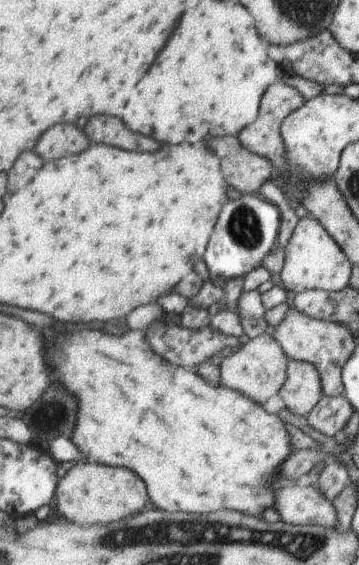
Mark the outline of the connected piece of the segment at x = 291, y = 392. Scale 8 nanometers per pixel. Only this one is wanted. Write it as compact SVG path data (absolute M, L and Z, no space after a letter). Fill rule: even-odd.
M292 360L287 369L286 384L279 397L285 408L298 419L305 418L322 396L321 376L310 362Z

